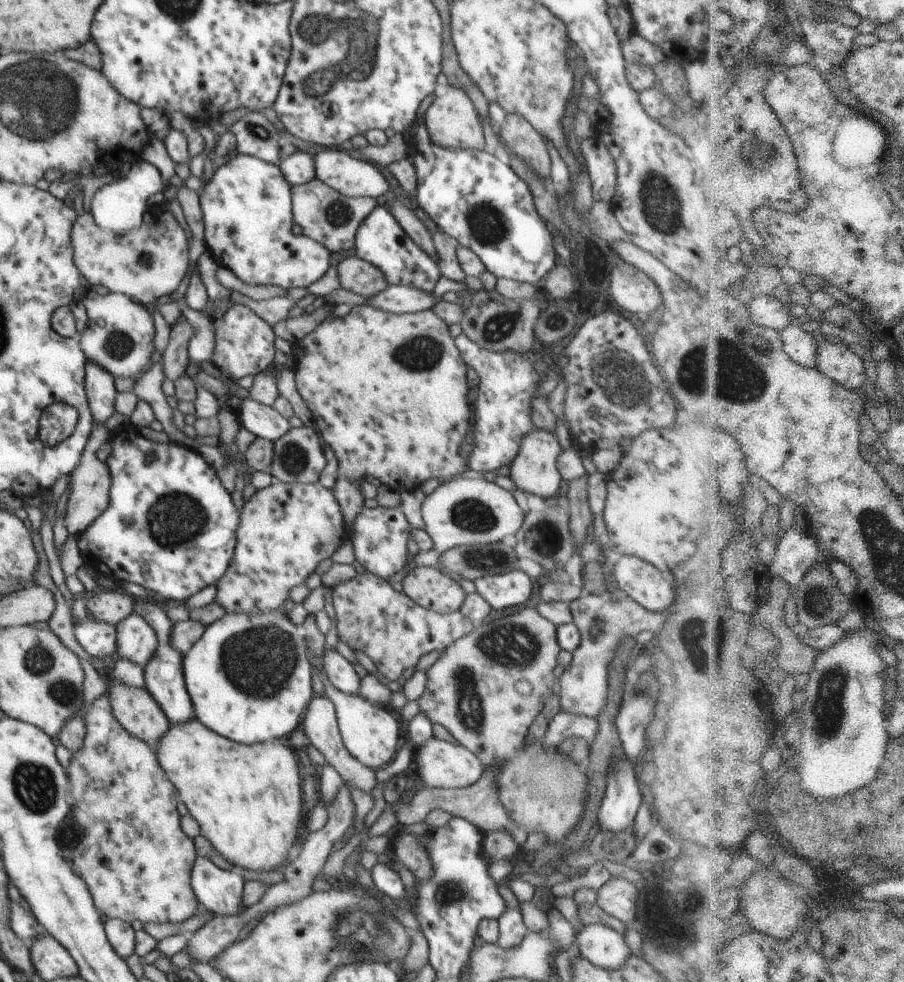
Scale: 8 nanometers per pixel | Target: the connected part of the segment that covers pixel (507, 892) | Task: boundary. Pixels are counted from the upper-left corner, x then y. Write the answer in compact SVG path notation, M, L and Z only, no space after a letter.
M508 883L499 884L498 892L505 902L503 913L497 918L499 924L499 939L496 944L504 948L512 948L520 944L520 941L529 932L522 921L520 913L520 901L510 889Z

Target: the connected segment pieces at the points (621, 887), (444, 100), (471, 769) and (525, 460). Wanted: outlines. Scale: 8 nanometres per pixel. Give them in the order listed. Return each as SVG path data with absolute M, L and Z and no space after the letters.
M614 877L597 890L597 904L622 924L630 924L636 917L639 885L621 877Z
M451 86L446 94L436 97L426 110L424 118L425 127L435 145L440 145L447 149L484 151L482 122L479 120L470 97L462 89Z
M434 736L428 738L426 742L416 749L412 761L416 763L417 775L420 778L420 782L422 782L424 788L428 789L463 789L469 787L482 776L482 772L486 768L481 764L479 758L467 748L438 739Z
M532 429L522 437L518 454L511 462L510 478L517 488L524 492L532 492L540 497L551 497L557 494L560 480L563 478L556 468L556 459L562 448L552 431L546 429Z

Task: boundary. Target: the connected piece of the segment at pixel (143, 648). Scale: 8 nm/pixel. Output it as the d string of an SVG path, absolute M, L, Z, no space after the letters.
M133 612L120 623L117 628L117 654L143 667L157 651L157 634L144 620L143 616Z

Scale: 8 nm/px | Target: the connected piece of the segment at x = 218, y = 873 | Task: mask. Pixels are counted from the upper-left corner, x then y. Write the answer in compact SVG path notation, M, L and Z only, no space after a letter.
M197 857L191 872L191 885L201 905L215 917L233 917L246 910L242 904L242 876L220 870L209 857Z

